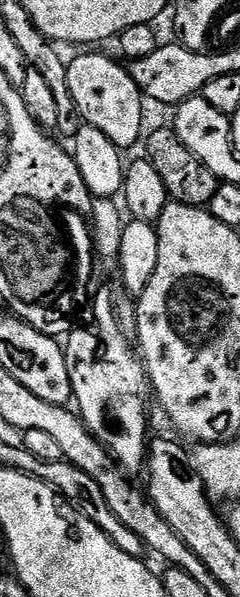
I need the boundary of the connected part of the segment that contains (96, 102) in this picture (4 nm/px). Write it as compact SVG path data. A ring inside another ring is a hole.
M99 50L84 52L87 52L84 56L77 57L75 61L72 59L67 65L69 94L73 94L73 102L77 106L82 123L91 124L97 130L101 130L101 134L105 134L109 142L113 142L121 150L128 150L127 148L133 147L138 140L140 143L145 132L145 97L139 91L130 71L118 59L110 60L109 57L102 56Z

